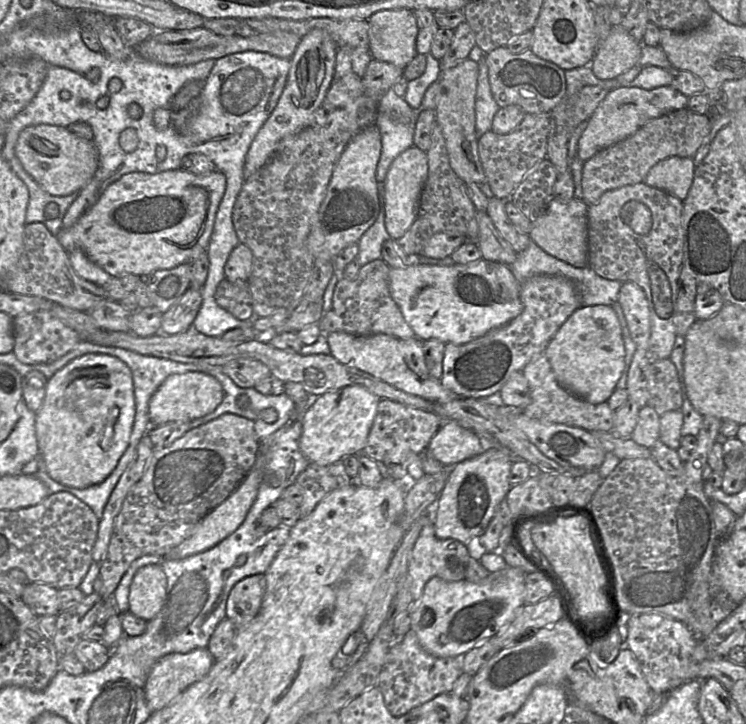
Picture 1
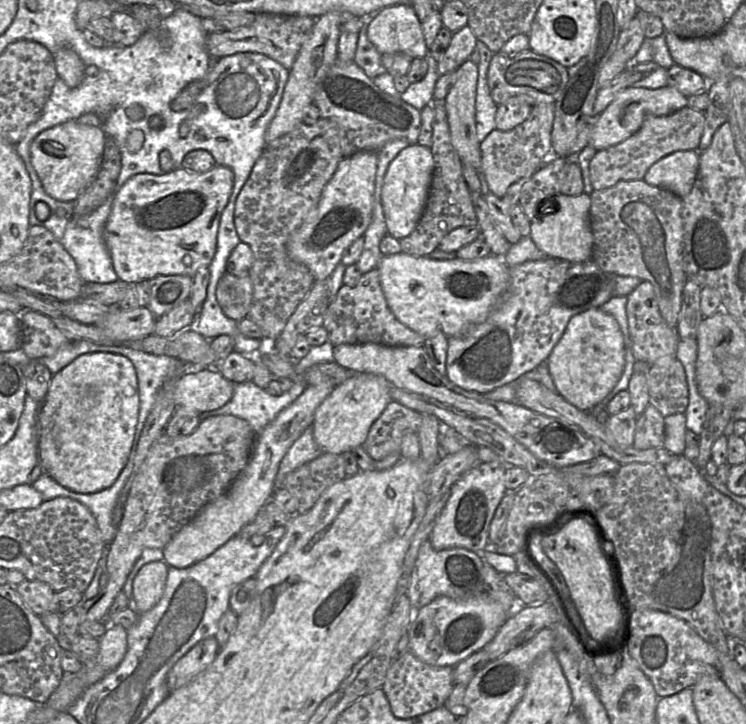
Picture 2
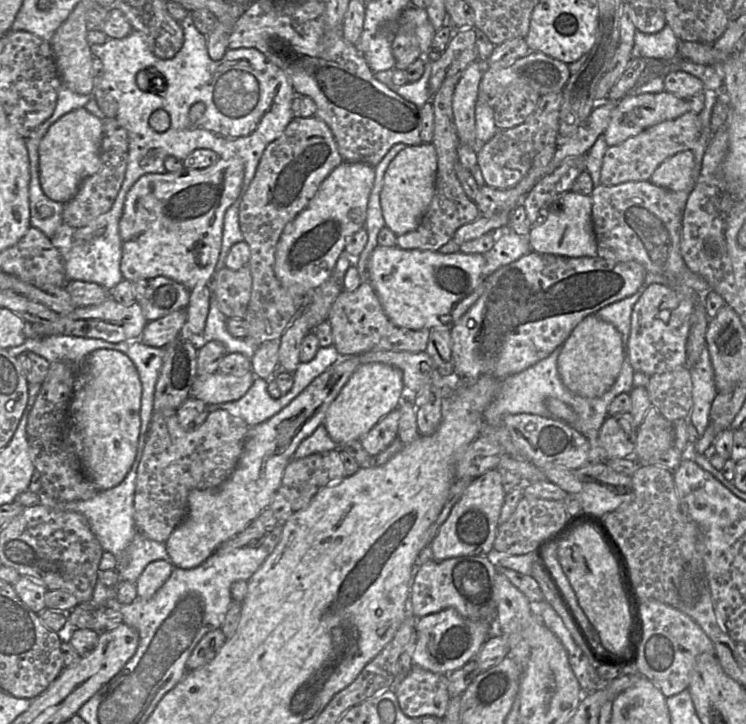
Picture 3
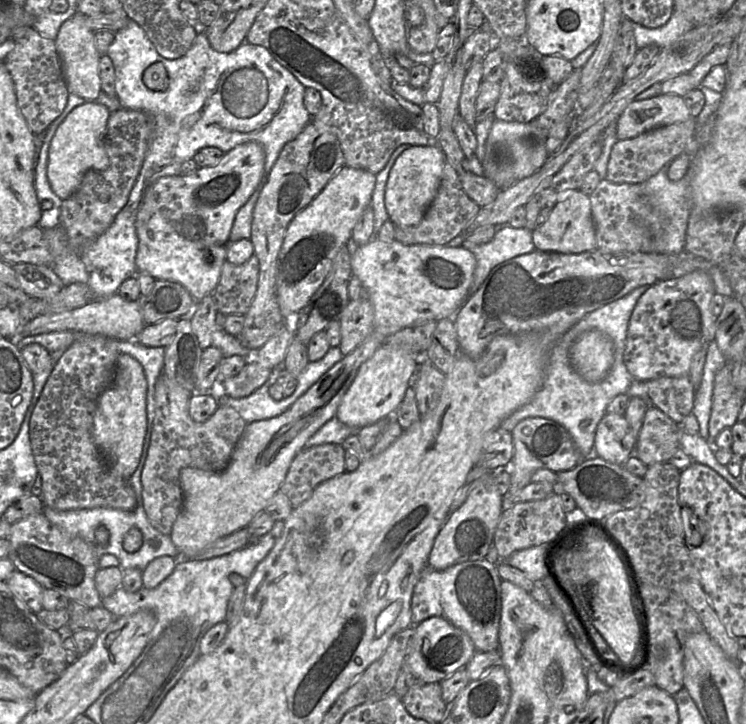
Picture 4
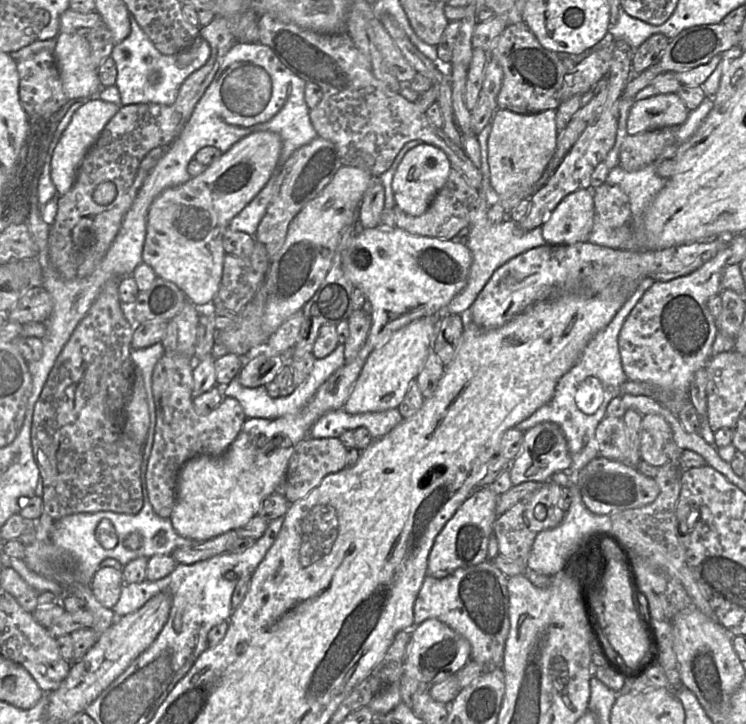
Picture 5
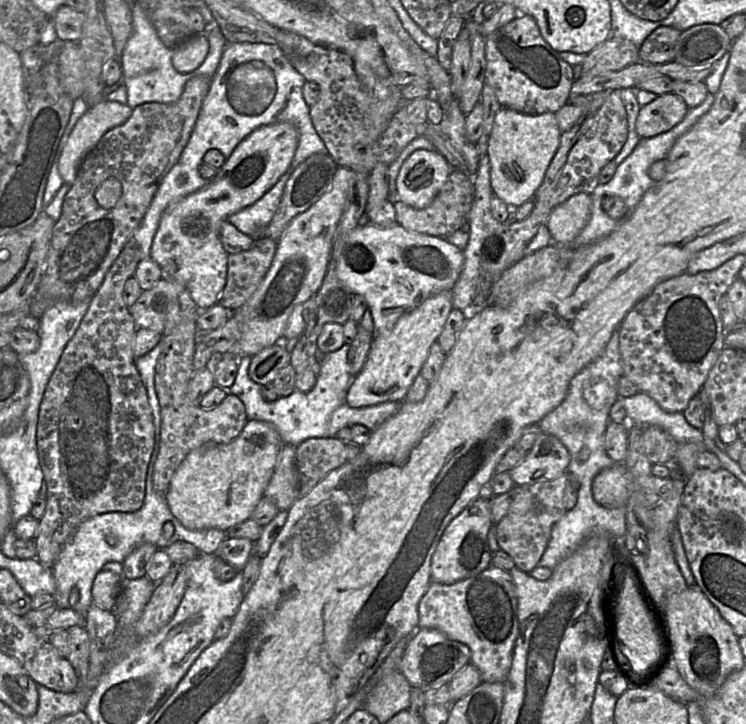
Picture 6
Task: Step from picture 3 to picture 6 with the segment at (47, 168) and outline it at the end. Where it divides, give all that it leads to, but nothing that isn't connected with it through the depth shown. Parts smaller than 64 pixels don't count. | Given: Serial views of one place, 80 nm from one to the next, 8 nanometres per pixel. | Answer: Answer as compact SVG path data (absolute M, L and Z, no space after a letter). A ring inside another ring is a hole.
M103 99L79 118L61 153L59 174L64 184L72 185L86 155L110 129L126 122L133 112L127 104Z

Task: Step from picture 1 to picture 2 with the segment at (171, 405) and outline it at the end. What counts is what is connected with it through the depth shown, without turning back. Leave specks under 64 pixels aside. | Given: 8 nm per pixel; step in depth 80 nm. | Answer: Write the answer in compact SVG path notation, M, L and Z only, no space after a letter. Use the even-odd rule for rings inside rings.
M215 368L181 375L175 385L176 405L199 414L216 410L231 400L233 384Z

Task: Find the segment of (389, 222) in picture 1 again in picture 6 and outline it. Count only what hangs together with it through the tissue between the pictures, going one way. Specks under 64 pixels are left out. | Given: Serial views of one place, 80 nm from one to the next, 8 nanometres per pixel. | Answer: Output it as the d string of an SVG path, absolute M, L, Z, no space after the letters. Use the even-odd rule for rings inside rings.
M416 150L402 164L396 179L397 194L405 204L423 209L446 183L451 167L437 151Z

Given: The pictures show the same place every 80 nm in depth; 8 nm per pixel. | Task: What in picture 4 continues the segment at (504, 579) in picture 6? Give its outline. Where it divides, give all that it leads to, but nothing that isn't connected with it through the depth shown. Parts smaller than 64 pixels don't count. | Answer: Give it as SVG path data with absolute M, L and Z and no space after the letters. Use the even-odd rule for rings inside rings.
M486 558L455 564L442 571L425 569L414 587L411 598L413 624L416 625L433 616L442 617L466 632L476 651L497 651L501 582L496 564Z

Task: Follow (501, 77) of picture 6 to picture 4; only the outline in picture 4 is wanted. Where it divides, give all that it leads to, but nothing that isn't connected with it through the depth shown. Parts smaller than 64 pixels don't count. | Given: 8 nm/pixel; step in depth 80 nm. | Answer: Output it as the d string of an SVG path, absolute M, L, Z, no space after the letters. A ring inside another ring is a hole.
M525 34L518 38L500 39L498 47L505 58L505 72L494 116L506 122L530 122L545 110L554 86L541 65L543 55L529 44Z

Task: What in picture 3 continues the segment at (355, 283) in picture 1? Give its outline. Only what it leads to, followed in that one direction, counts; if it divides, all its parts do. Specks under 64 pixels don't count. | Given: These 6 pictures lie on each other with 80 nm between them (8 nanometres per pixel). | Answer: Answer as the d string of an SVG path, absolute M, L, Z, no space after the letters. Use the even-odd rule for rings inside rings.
M364 281L352 292L343 290L329 311L327 322L333 333L333 344L341 356L367 351L426 351L431 329L411 330L395 326L385 314L372 284Z

